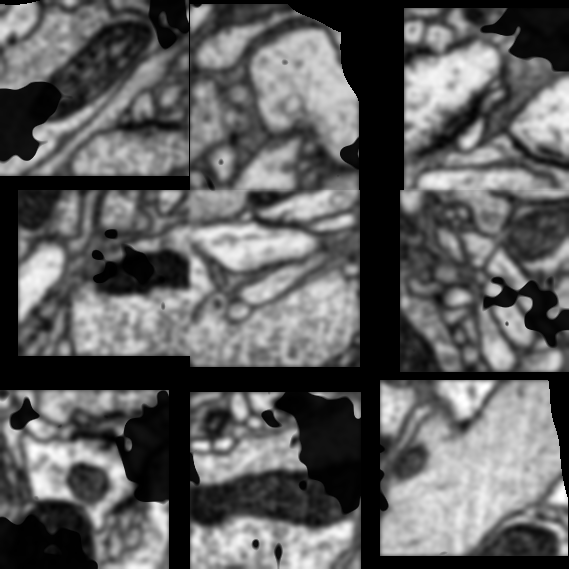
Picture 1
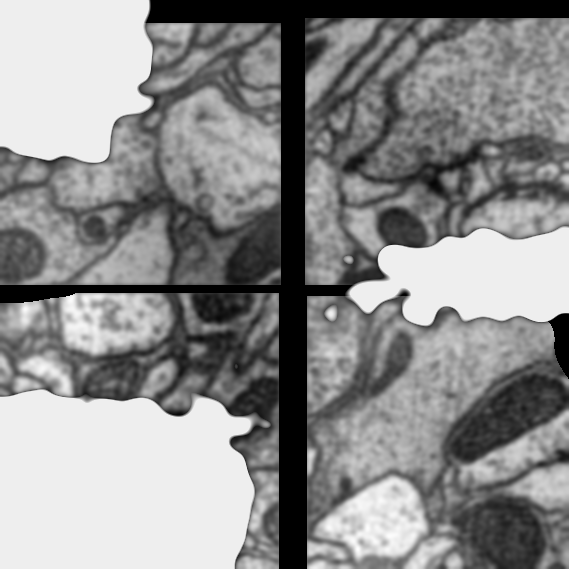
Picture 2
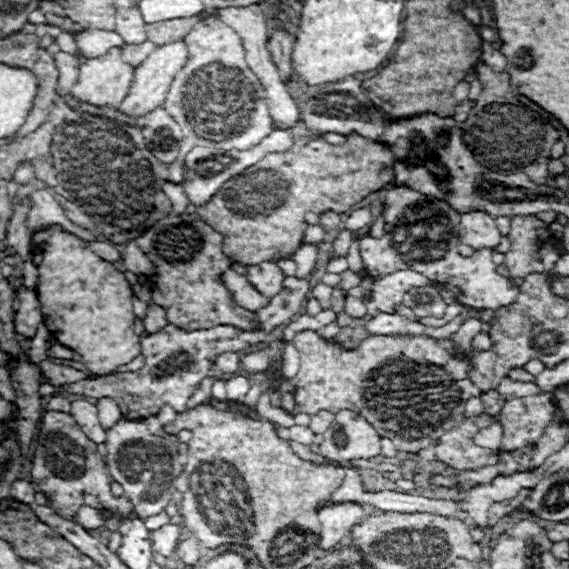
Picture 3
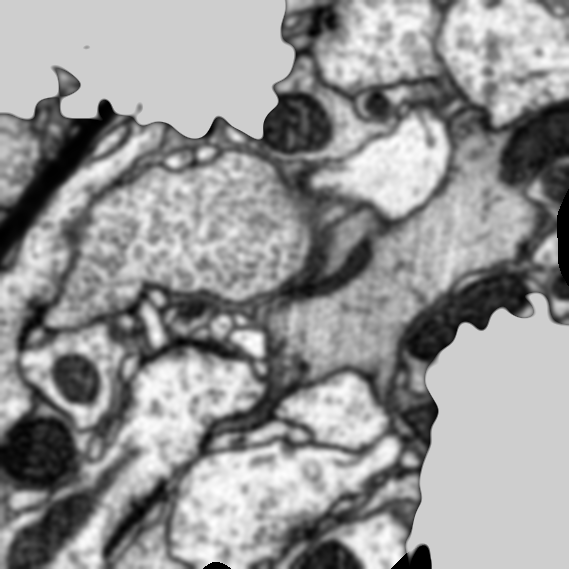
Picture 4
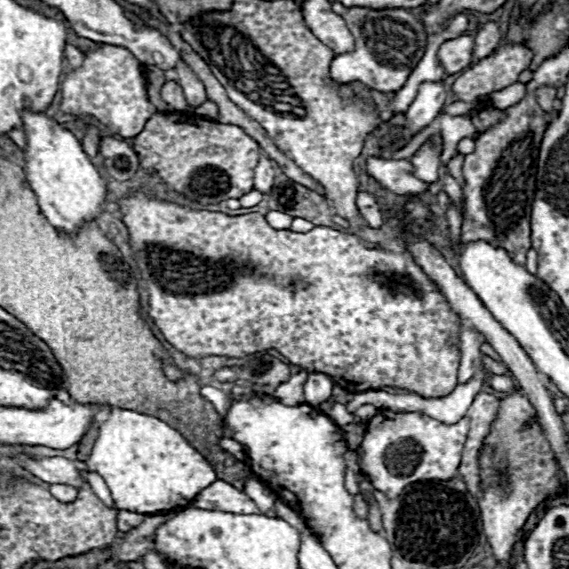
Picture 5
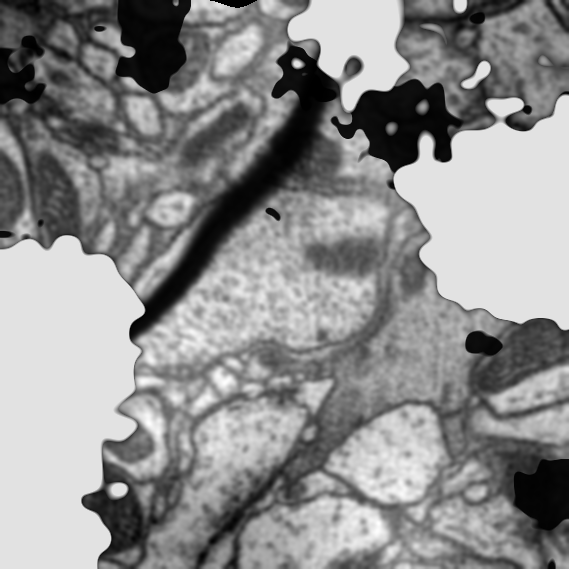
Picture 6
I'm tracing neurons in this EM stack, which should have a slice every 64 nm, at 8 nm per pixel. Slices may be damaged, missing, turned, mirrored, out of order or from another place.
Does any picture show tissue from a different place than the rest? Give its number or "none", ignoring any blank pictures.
3

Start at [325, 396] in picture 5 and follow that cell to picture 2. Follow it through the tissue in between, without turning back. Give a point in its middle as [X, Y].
[494, 166]

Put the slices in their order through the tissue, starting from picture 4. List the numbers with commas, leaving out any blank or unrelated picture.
4, 2, 6, 5, 1

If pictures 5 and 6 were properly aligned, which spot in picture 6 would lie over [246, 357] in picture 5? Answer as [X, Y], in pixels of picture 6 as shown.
[292, 348]

